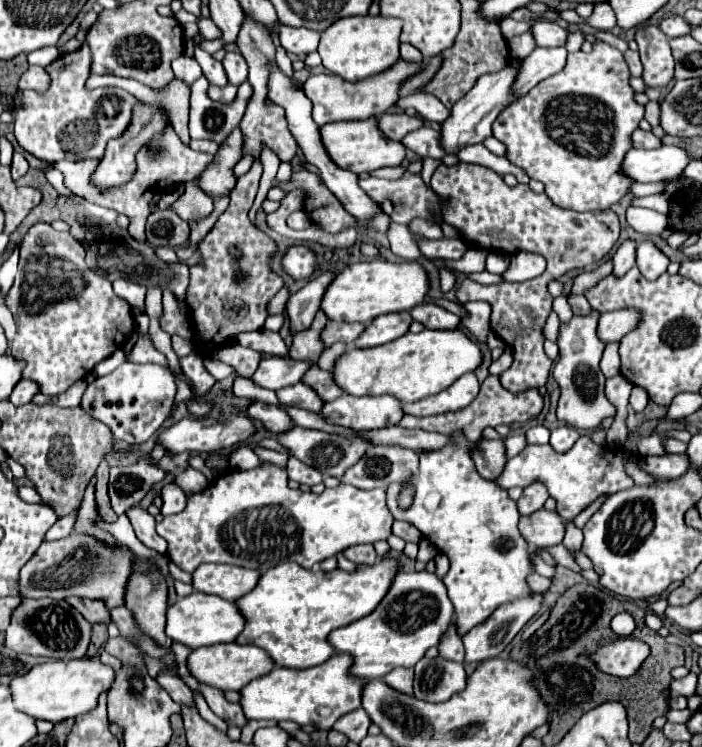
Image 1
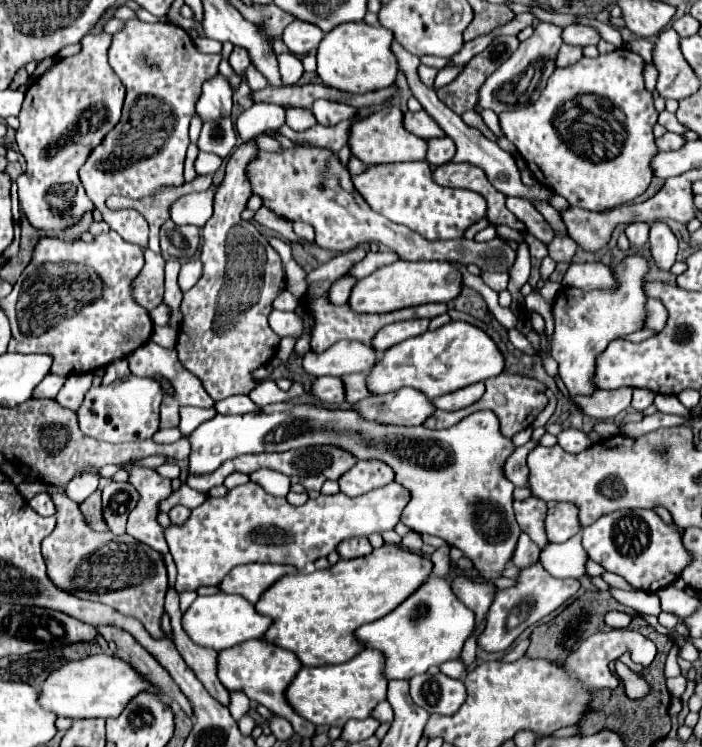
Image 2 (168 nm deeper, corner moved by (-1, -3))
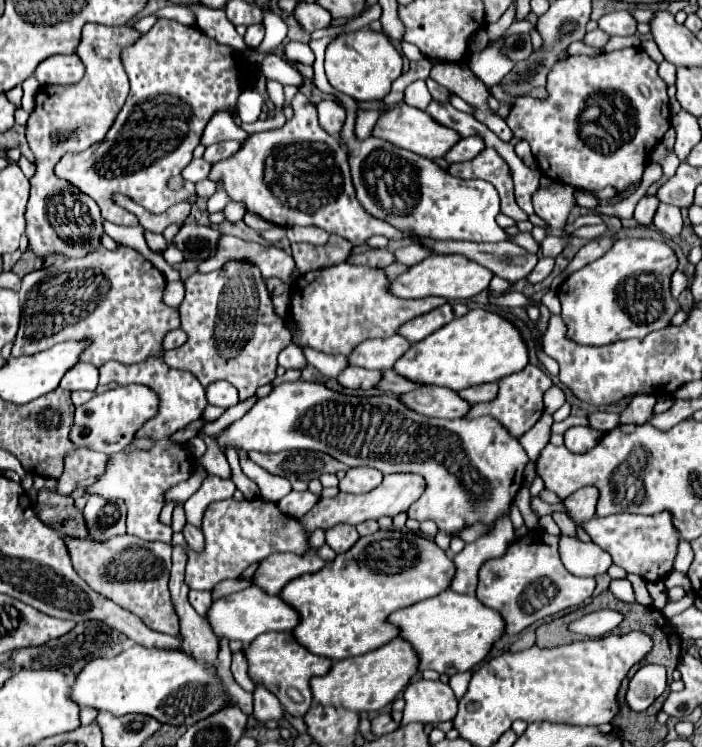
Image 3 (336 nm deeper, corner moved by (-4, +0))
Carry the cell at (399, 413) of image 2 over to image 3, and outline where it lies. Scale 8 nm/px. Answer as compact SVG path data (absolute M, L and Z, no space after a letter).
M424 385L408 395L402 395L404 403L414 411L428 417L444 417L444 419L462 419L468 415L472 403L464 401L456 391L448 387L432 387Z

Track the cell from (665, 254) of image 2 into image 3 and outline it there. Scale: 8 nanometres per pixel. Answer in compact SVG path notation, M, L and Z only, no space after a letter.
M660 203L654 215L654 227L660 233L666 233L670 237L680 235L682 231L682 215L680 209L676 205L668 205L668 203Z

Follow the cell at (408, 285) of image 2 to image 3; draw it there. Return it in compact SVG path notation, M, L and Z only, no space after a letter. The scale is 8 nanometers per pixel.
M430 255L422 263L410 267L402 275L398 275L392 281L392 293L396 297L404 297L404 299L420 299L420 297L438 295L448 301L460 301L460 299L470 299L470 297L486 291L492 277L494 277L494 273L490 269L486 269L470 259L464 259L460 255Z

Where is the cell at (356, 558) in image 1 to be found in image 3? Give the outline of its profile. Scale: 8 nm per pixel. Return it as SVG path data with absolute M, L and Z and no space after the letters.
M346 523L334 525L332 529L326 531L326 543L328 543L336 553L348 551L348 547L352 547L352 543L356 543L358 537L360 537L360 535L358 535L356 527L346 525Z

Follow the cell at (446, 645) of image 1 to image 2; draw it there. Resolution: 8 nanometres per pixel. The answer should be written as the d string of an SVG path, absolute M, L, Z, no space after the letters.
M455 658L455 660L449 660L449 662L443 662L443 664L439 666L439 670L445 670L447 676L461 680L464 680L467 674L465 664L463 664L461 658Z

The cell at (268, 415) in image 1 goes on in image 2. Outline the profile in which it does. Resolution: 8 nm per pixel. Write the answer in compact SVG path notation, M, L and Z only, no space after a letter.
M229 396L225 400L219 400L215 402L215 410L219 414L249 414L249 412L259 412L261 406L257 406L249 396Z

